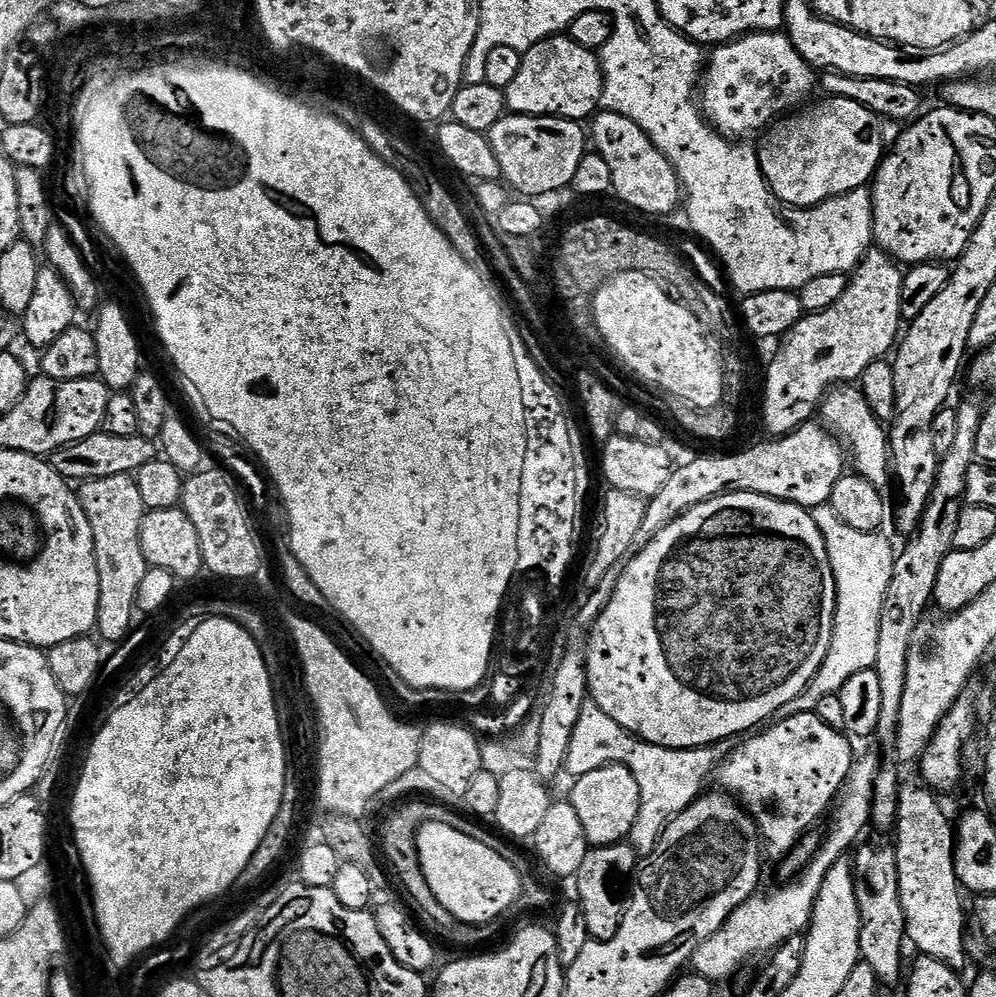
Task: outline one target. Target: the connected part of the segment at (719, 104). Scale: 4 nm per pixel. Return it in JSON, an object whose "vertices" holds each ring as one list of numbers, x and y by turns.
{"vertices":[[783,31,778,32,754,32,747,36,740,37,739,40,729,40,727,44,721,44,715,49,716,52,712,57,707,57,706,67,702,72,702,92,704,88,704,104,702,100,702,111,709,124,718,132,723,132,732,138,752,138,757,134,763,133,777,118,783,117,785,114,791,113,793,110,801,107,800,103,811,94,817,91,818,76,808,63,802,58,802,54,798,54,798,50,794,50,794,46,790,42,790,38]]}

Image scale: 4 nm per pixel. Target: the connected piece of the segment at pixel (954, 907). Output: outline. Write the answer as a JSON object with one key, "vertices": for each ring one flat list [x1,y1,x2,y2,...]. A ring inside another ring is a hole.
{"vertices":[[905,783,900,789,894,827,896,865,900,901,904,911,906,940,920,954,934,958,946,966,964,970,968,959,970,927,964,921,964,900,960,879,956,876,956,838,953,821,948,821,937,793,923,783]]}

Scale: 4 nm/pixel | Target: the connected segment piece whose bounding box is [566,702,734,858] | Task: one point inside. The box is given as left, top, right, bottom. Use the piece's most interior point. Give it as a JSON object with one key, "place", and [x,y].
{"place":[670,780]}

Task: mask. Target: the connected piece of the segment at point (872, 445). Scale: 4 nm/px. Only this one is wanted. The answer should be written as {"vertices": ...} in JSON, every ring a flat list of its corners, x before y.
{"vertices":[[836,386,829,391,822,401,818,412,819,419,825,428,840,441,850,453,850,460,856,463,855,471,862,478,881,490,890,484,890,449,888,432,885,425,877,420,870,410,866,398,856,386]]}

